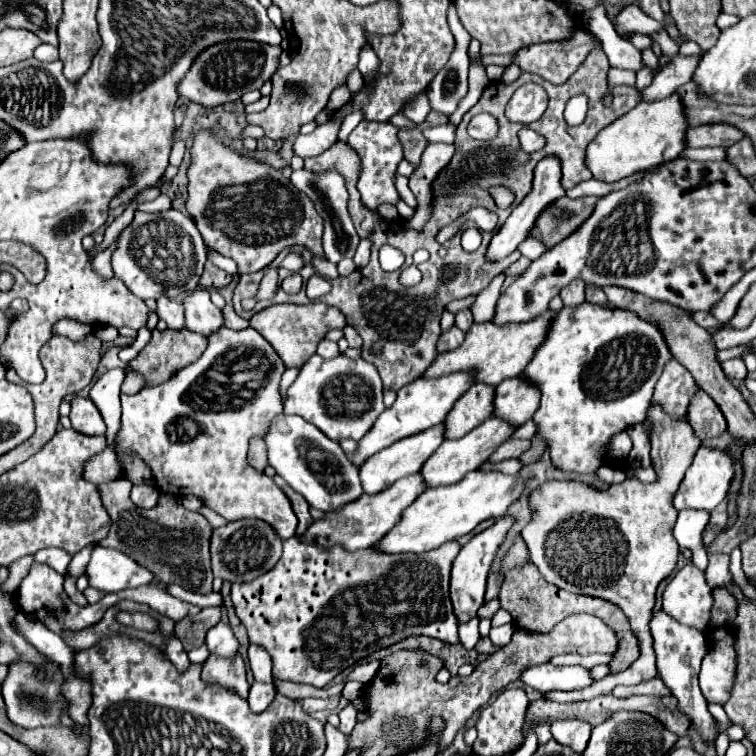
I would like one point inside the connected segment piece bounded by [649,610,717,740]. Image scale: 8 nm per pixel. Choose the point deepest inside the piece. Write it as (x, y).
(680, 649)

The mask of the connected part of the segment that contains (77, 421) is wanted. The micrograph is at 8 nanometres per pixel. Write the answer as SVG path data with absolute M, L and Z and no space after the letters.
M75 396L71 400L71 424L77 432L83 434L105 434L105 424L103 418L99 416L99 410L95 408L95 404L89 398L81 398Z

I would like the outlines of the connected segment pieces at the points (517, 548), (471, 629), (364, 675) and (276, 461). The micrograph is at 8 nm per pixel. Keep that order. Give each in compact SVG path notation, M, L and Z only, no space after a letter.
M517 538L517 542L511 546L509 554L505 556L503 560L503 572L513 568L513 566L519 566L519 564L525 564L529 560L529 554L527 554L527 546L521 538Z
M473 618L469 622L463 622L459 626L459 636L461 636L461 644L467 650L471 650L477 644L477 640L481 638L481 634L479 634L479 618Z
M377 660L359 662L359 664L353 668L353 672L349 674L349 678L347 678L347 680L359 680L359 682L367 684L367 682L371 682L371 680L373 680L373 676L377 674L377 670L379 670L379 662L377 662Z
M279 414L271 422L271 430L265 436L265 444L269 464L281 478L287 480L287 484L295 492L299 492L309 502L309 506L323 512L335 512L343 508L343 504L349 504L363 494L359 468L351 464L351 460L337 442L329 440L319 428L305 422L301 416Z

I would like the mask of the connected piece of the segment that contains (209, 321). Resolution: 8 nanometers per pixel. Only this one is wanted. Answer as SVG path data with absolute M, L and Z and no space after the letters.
M197 288L183 300L185 304L185 326L203 336L215 334L223 326L223 312L211 302L209 292Z

